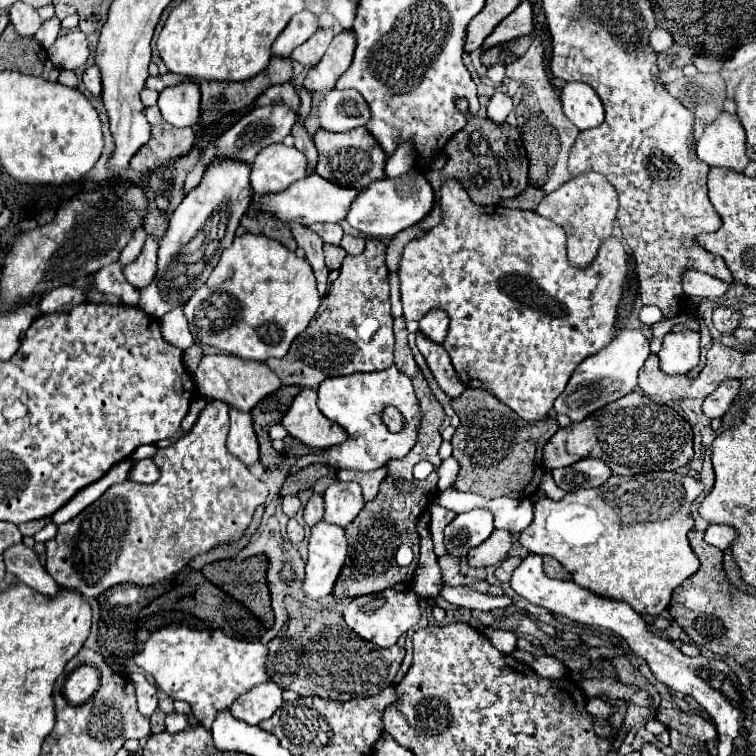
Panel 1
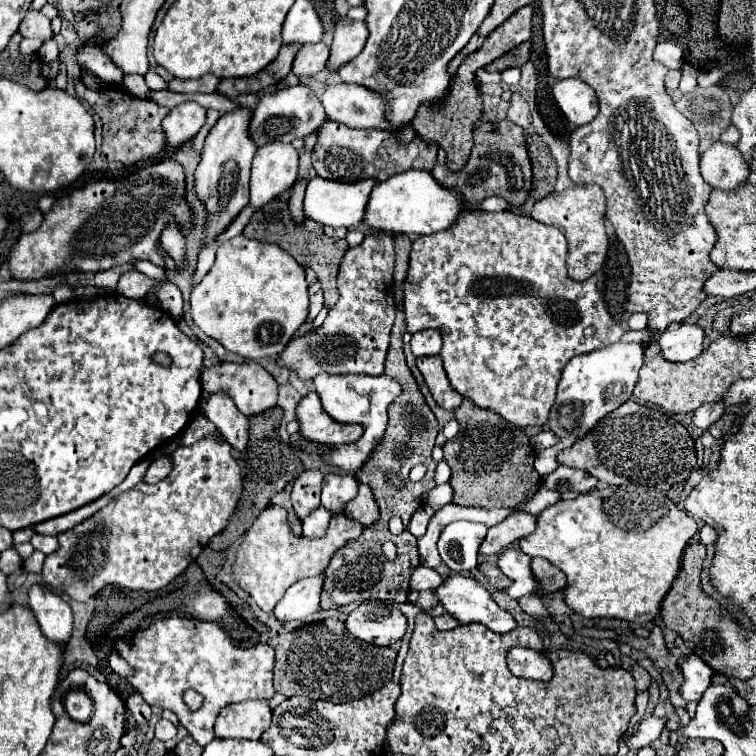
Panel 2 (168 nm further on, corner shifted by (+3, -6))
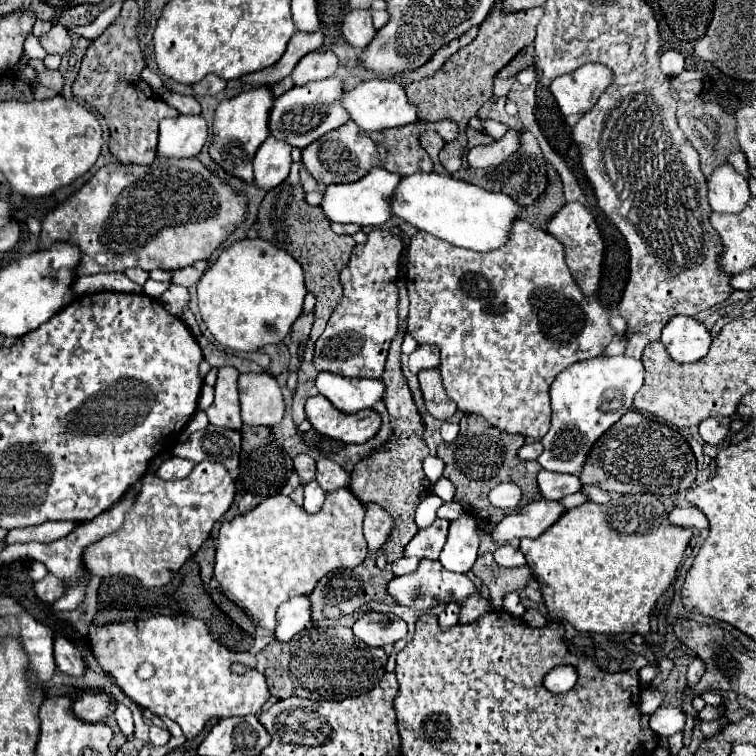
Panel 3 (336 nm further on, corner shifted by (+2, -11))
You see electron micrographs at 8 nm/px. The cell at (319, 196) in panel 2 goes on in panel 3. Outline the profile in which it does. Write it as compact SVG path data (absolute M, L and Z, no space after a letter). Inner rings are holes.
M376 167L360 181L324 187L324 197L322 197L320 207L326 219L330 219L332 223L356 223L360 227L366 227L366 225L378 227L392 217L390 199L392 199L392 191L398 185L398 181L400 181L400 175L392 175L386 169Z

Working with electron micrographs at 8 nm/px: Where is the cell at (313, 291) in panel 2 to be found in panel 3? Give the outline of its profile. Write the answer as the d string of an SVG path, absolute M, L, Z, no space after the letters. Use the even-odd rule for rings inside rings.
M314 311L300 315L300 317L298 317L298 321L292 325L292 333L290 333L292 341L294 341L294 343L300 343L302 339L306 339L306 337L310 335L312 323L314 323Z

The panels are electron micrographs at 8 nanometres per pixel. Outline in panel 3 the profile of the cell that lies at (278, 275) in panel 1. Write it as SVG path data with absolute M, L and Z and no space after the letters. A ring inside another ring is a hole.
M242 239L232 243L198 281L198 307L202 321L222 347L234 351L258 351L264 345L284 341L292 329L292 323L302 315L304 295L306 285L300 263L264 239Z

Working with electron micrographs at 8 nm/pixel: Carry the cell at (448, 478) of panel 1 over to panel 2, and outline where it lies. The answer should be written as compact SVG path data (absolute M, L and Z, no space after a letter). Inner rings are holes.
M441 484L441 486L435 486L431 492L429 492L429 498L427 498L427 504L433 508L433 510L439 510L443 508L445 504L453 502L453 490L449 484Z

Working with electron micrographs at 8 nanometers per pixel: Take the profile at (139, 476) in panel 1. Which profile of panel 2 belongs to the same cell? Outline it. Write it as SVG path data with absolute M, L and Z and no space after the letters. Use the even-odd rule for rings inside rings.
M159 456L159 458L155 458L155 460L151 462L151 466L149 466L149 470L147 470L147 474L145 474L143 480L149 482L149 484L155 484L155 482L163 480L165 476L169 476L171 468L173 468L171 456Z

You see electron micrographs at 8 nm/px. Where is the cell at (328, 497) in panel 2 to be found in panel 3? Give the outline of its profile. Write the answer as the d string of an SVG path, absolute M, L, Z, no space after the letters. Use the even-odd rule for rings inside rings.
M318 459L316 467L318 467L316 469L316 481L326 493L350 487L350 483L348 483L350 477L338 463L334 463L330 459Z

